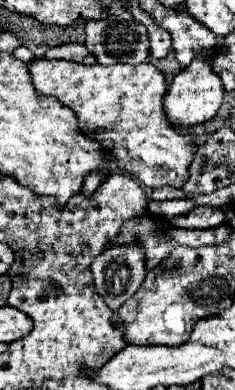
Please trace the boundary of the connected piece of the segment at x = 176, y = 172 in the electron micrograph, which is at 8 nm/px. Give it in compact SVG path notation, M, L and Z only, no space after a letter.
M34 58L28 62L28 70L32 76L32 84L38 96L52 96L60 104L74 110L78 118L78 128L82 132L90 132L96 140L102 140L114 158L118 160L118 166L138 176L146 186L150 188L162 188L162 186L174 186L180 188L188 180L188 166L194 154L194 140L176 128L170 128L166 124L166 116L162 112L162 92L166 92L166 80L164 74L152 66L152 64L114 64L114 66L100 66L100 64L78 64L70 60L48 60L48 58Z

